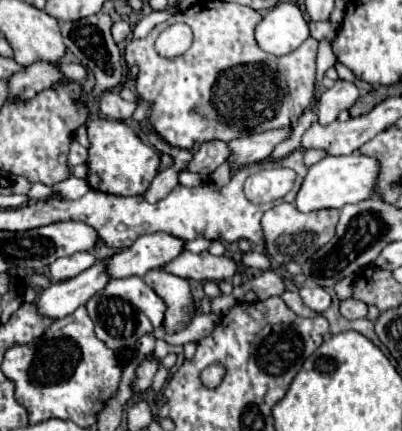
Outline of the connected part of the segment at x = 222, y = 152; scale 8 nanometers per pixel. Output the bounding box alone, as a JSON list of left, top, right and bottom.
[186,140,228,176]

